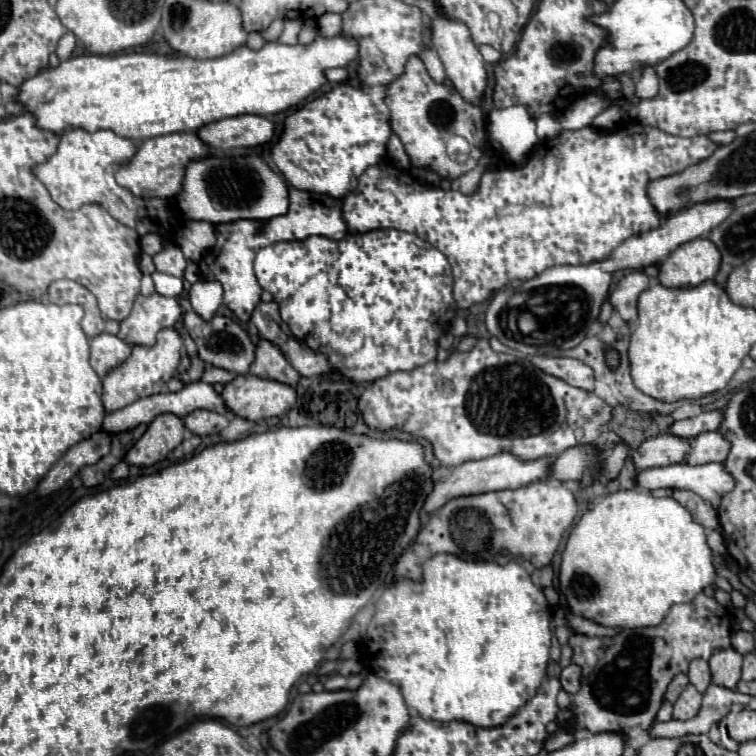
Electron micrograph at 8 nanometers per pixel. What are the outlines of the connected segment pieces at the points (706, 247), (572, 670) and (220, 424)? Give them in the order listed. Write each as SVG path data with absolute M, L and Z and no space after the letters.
M696 238L678 246L662 264L660 270L668 274L674 288L698 286L712 280L720 266L720 252L708 238Z
M570 664L560 674L560 684L568 694L576 694L580 690L580 666Z
M194 410L188 416L182 418L184 426L196 434L196 436L204 436L204 434L218 434L220 430L224 430L228 426L228 418L210 410Z

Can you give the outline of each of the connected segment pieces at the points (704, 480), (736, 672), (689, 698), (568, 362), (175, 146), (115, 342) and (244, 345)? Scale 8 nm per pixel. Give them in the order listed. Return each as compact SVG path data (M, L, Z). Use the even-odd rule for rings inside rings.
M680 462L662 468L648 468L636 472L634 482L636 488L644 490L670 488L670 490L696 492L712 508L718 508L722 496L734 488L734 478L724 470L722 464L688 466Z
M716 650L710 658L710 670L712 670L712 682L724 688L736 688L740 680L740 668L742 668L742 654L736 650Z
M688 684L684 688L684 692L680 694L680 698L674 702L674 718L676 720L694 718L698 714L700 706L702 706L702 694L692 684Z
M538 356L536 366L542 368L546 374L552 374L552 376L568 382L570 386L576 386L576 388L582 388L588 392L594 390L594 370L580 360L548 358L548 356L540 358Z
M180 132L180 134L166 134L160 138L150 138L150 140L140 142L132 160L118 168L116 182L138 198L172 198L180 192L184 166L190 160L198 160L208 154L210 150L200 142L200 138L194 132Z
M100 334L90 344L90 364L100 378L104 378L112 368L120 366L128 354L130 346L112 334Z
M188 312L188 314L184 314L184 328L194 338L196 346L198 346L198 356L204 362L218 366L218 368L224 368L234 374L248 374L250 372L250 366L256 356L256 346L252 344L250 336L234 320L230 320L226 316L214 316L212 320L206 322L198 314Z

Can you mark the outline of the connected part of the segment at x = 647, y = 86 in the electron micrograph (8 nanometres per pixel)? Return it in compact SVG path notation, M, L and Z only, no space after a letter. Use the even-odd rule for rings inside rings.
M644 68L644 72L640 74L638 82L636 82L636 96L640 100L644 98L656 98L658 94L658 78L654 68Z

